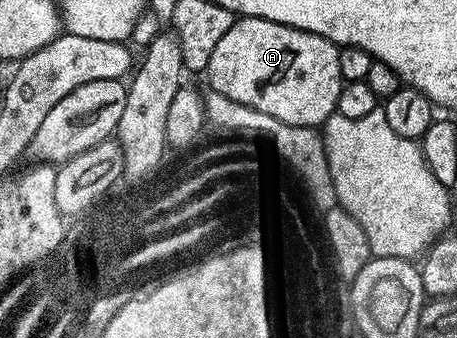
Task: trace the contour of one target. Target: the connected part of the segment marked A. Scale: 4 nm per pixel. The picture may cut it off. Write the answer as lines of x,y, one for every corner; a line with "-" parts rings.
240,16
233,21
230,32
226,32
226,36
222,36
222,40
218,40
214,47
206,71
207,85
222,92
222,96
230,96
230,100
238,104
246,104
250,108
258,108
258,112
266,112
266,116
274,116
274,120
282,120
295,126
320,128
331,114
336,113
338,92
342,92
345,84
342,68
338,68
339,55
339,46
314,32
278,24
265,18

